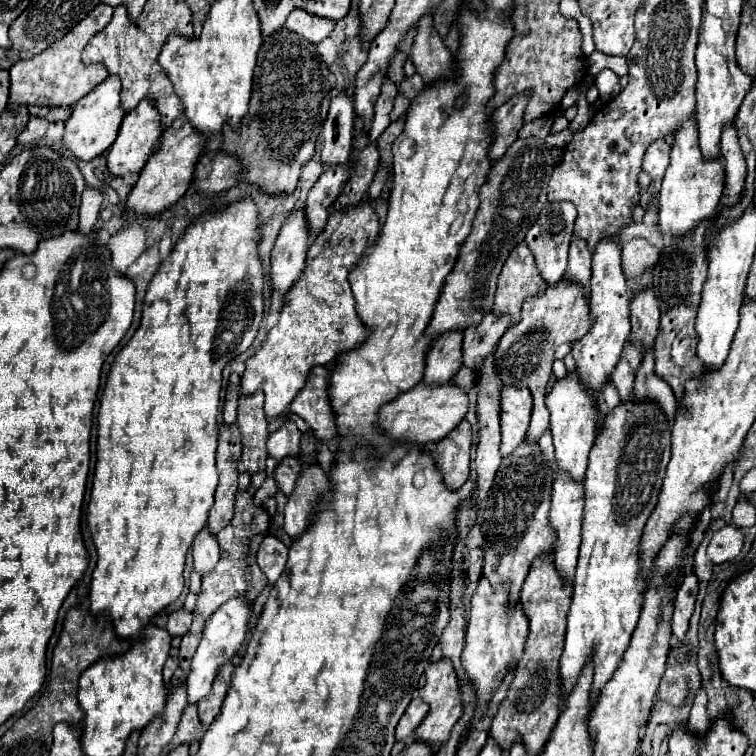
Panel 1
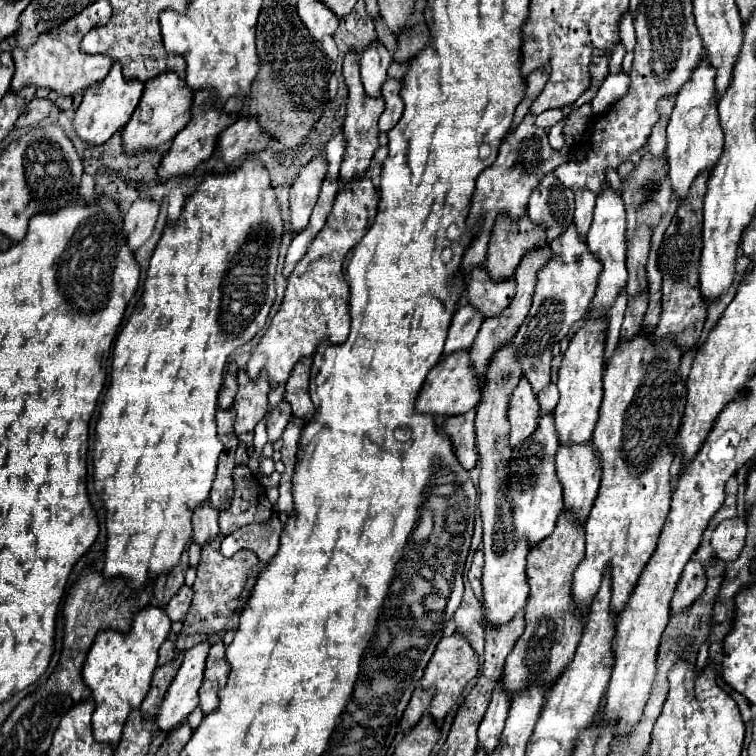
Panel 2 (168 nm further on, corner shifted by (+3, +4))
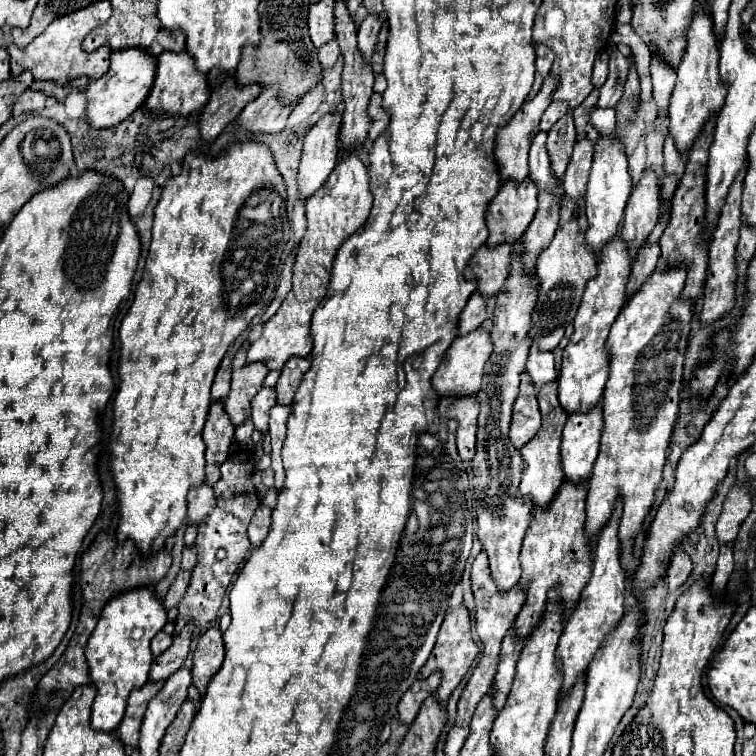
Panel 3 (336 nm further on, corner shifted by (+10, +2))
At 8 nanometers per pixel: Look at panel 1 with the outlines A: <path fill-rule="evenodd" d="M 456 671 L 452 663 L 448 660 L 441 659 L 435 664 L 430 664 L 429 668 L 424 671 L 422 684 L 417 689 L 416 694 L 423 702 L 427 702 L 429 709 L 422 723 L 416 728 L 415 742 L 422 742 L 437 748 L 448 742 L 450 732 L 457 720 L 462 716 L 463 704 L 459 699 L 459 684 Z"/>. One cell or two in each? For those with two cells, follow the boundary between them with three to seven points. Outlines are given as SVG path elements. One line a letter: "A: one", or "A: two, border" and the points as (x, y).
A: one

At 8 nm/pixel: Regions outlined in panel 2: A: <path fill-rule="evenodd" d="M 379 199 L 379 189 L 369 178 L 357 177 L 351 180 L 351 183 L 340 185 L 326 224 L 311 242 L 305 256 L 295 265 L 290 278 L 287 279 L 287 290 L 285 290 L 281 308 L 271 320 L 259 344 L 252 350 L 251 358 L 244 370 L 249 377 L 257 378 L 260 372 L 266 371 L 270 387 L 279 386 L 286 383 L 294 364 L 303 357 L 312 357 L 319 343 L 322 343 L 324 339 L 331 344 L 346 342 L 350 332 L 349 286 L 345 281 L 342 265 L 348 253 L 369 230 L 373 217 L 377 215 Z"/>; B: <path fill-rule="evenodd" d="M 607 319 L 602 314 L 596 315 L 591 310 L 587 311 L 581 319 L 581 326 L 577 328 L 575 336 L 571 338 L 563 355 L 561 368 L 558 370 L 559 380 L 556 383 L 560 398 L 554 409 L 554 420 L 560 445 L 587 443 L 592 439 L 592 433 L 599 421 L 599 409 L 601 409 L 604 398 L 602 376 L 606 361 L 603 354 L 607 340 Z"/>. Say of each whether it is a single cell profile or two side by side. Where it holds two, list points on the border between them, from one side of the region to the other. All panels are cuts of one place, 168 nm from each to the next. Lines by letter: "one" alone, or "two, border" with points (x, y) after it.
A: one
B: one

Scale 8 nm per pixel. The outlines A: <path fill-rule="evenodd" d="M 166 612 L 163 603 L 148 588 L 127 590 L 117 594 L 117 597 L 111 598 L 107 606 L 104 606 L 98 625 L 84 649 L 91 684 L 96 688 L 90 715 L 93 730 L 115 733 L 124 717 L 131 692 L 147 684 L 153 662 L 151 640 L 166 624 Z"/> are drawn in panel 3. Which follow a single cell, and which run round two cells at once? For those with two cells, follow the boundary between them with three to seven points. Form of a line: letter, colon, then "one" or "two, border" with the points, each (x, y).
A: one

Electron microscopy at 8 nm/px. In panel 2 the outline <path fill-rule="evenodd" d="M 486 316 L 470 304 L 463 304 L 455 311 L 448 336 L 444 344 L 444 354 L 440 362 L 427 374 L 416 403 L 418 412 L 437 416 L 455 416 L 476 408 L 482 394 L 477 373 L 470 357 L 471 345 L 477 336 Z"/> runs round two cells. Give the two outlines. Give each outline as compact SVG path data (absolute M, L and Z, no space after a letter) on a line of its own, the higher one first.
M471 303L463 304L458 308L449 327L442 359L460 349L471 347L484 320L486 320L486 316Z
M464 348L453 352L441 359L427 374L416 403L418 412L437 416L455 416L476 408L482 394L482 387L477 373L473 369L470 357L471 348Z

